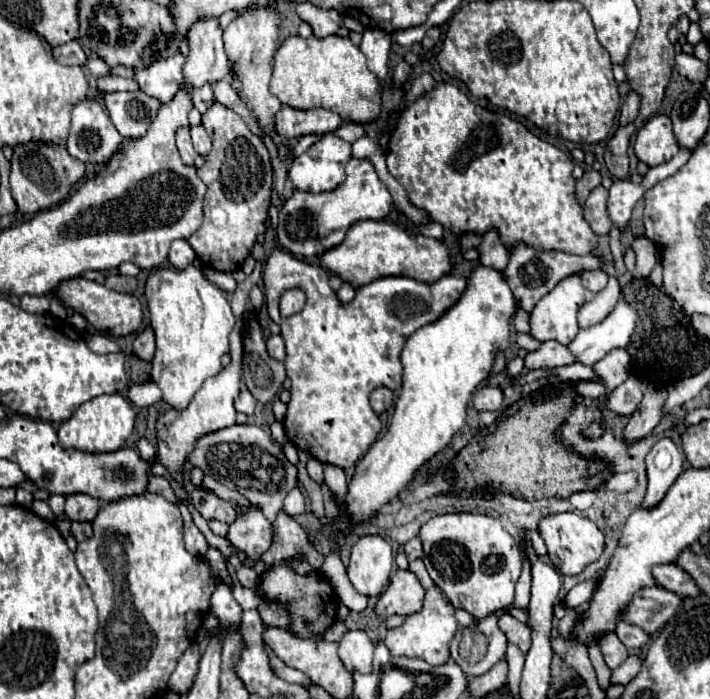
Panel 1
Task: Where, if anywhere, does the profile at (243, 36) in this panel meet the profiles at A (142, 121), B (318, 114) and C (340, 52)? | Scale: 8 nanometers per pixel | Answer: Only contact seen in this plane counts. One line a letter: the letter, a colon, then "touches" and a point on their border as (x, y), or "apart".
A: apart
B: touches (275, 118)
C: touches (270, 79)

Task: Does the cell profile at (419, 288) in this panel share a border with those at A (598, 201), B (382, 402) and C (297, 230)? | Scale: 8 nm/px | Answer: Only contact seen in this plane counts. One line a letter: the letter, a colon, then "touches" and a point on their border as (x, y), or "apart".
A: apart
B: touches (372, 391)
C: touches (287, 251)

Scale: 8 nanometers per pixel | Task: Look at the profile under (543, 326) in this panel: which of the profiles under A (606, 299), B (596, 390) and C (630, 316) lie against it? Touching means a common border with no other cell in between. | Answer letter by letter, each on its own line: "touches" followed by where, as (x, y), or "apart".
A: touches (578, 311)
B: apart
C: touches (574, 337)

